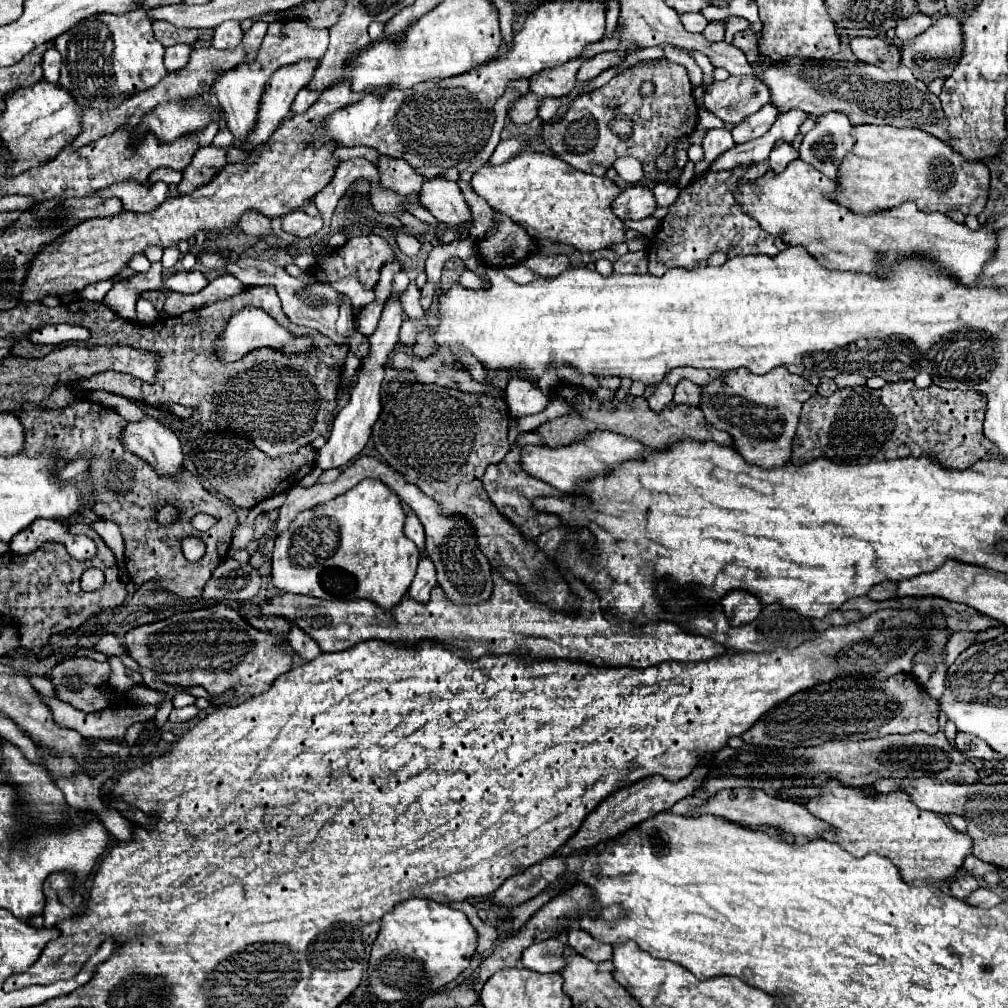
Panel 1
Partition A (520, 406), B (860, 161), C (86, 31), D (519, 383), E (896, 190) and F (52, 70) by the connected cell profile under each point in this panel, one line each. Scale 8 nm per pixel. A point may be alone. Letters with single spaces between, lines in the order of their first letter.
A D
B E
C
F

